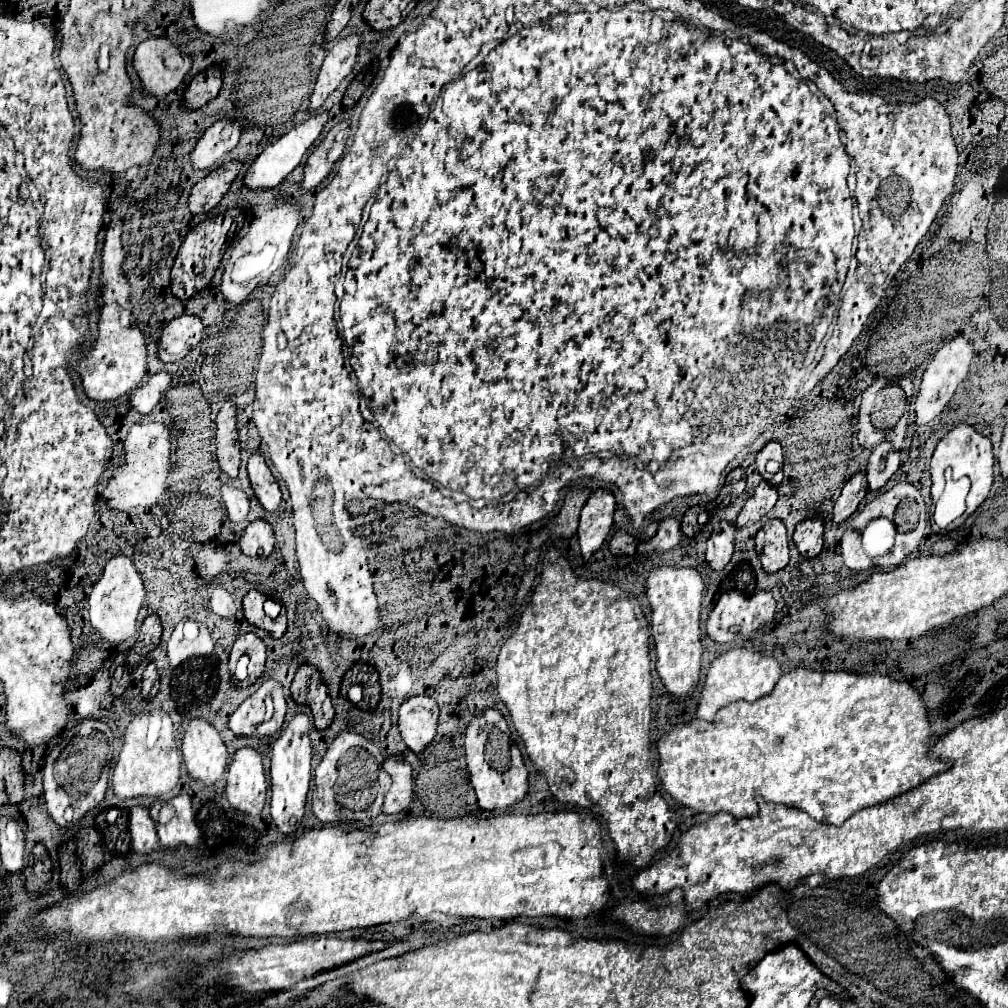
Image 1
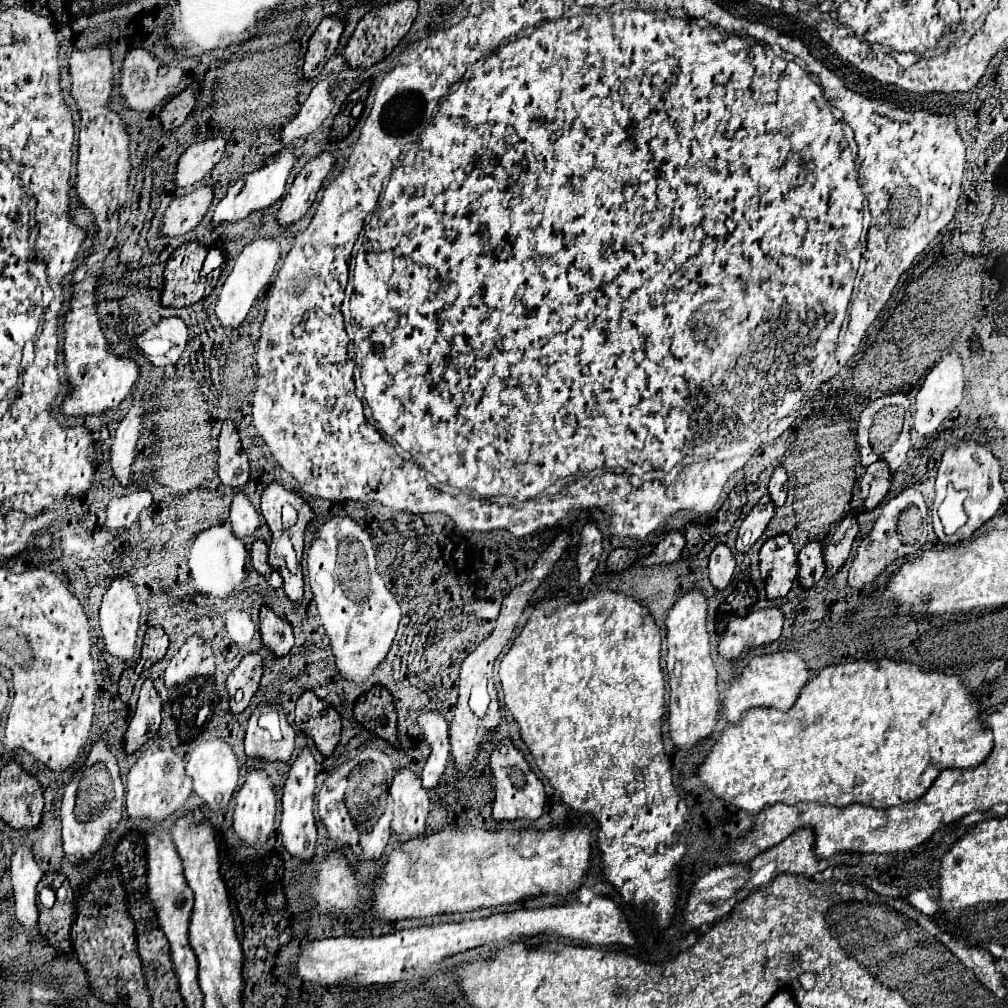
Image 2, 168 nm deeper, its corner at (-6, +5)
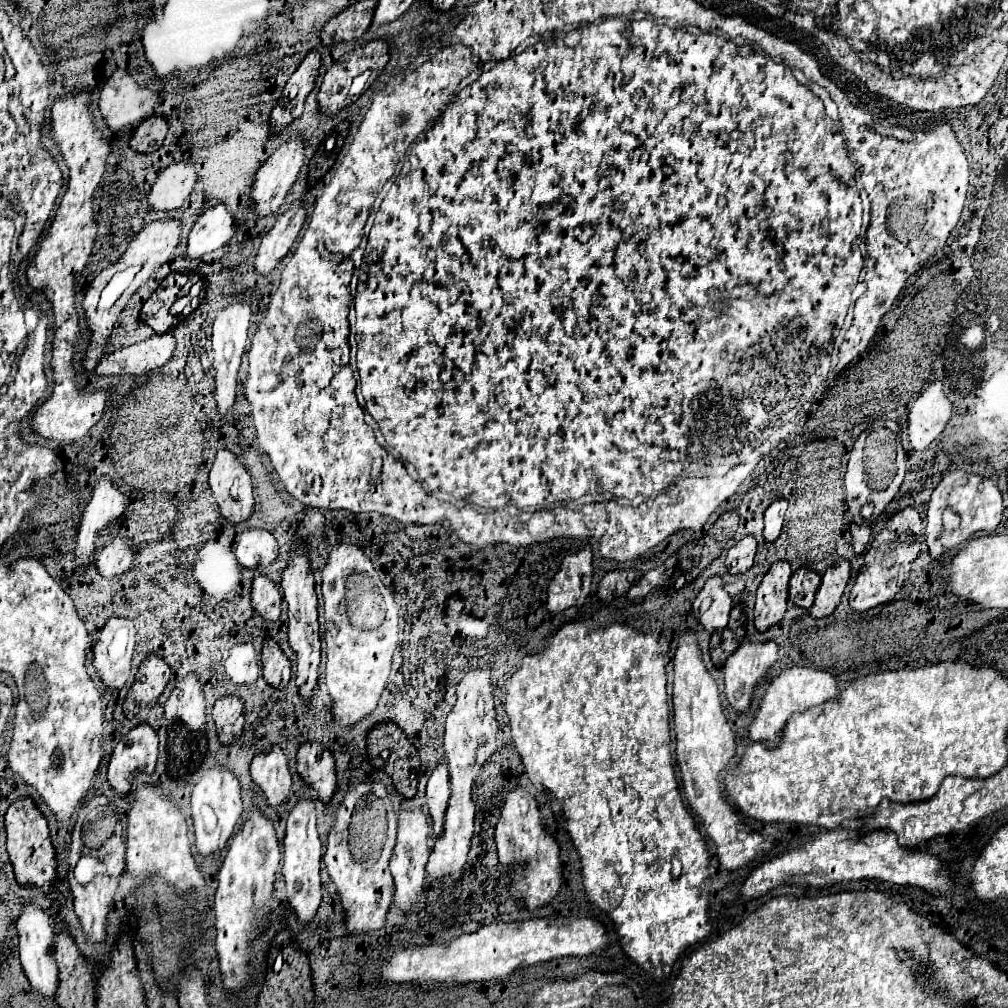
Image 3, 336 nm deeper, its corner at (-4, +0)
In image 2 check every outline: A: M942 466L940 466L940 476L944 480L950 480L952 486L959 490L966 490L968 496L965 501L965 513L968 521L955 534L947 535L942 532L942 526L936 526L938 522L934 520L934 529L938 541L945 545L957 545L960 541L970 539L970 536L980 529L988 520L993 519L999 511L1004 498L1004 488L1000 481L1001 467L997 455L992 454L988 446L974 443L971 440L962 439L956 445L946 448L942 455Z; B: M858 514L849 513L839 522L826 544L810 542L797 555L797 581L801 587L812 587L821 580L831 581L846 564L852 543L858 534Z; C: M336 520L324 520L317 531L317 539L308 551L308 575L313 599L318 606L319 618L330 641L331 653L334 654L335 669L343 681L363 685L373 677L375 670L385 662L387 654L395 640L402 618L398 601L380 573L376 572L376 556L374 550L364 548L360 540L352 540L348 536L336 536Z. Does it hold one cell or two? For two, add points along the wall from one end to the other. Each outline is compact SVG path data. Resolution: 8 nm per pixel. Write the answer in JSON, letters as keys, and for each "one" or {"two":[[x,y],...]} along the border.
{"A":"one","B":{"two":[[824,544],[822,547],[825,564],[823,579]]},"C":"one"}

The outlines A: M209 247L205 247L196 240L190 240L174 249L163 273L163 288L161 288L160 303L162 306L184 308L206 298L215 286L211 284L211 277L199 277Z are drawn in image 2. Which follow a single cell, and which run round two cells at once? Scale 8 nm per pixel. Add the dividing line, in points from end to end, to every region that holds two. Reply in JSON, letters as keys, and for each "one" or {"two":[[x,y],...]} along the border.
{"A":"one"}

